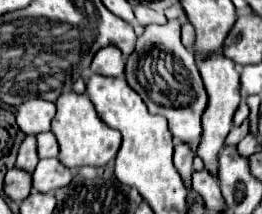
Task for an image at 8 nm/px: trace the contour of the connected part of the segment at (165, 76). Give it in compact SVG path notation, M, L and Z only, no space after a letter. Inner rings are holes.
M170 20L164 26L146 26L146 32L138 36L134 54L126 58L126 80L142 96L150 114L168 120L174 140L188 144L196 152L202 140L202 114L208 106L208 94L194 54L180 42L180 28L182 20Z

